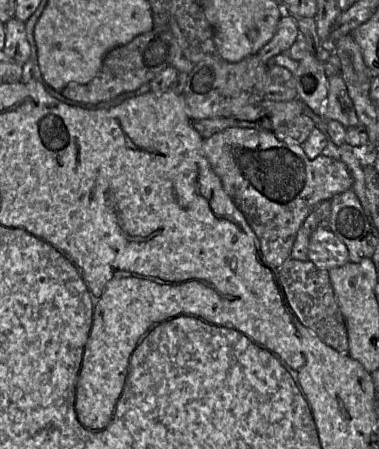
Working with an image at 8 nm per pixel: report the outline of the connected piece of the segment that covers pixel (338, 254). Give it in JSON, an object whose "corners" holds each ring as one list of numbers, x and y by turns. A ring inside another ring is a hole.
{"corners":[[321,226,309,236,307,255,317,268,328,271,350,261,346,245,328,228]]}

